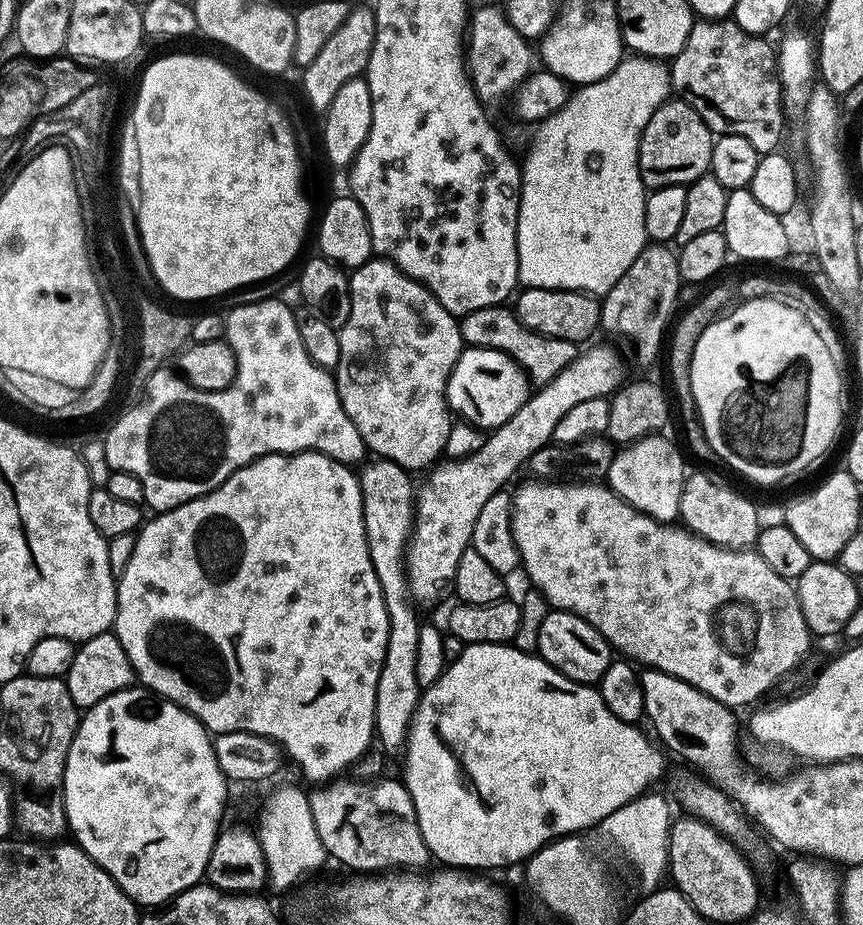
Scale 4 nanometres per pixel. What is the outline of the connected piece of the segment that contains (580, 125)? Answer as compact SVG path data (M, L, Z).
M632 54L622 59L604 80L577 87L555 114L539 121L528 157L522 160L520 217L516 231L521 285L607 294L618 278L630 270L648 240L644 225L646 189L638 162L640 139L650 118L669 99L671 88L667 63L651 56Z

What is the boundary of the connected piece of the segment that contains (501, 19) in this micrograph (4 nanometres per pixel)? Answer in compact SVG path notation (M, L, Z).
M480 8L471 13L470 16L470 41L467 47L467 63L470 67L470 75L472 84L476 87L476 95L481 101L489 102L494 96L500 96L503 92L511 93L518 88L520 83L527 80L533 71L532 56L534 60L534 52L530 49L529 41L525 40L522 34L518 34L518 30L514 30L514 26L510 26L505 17L496 9Z

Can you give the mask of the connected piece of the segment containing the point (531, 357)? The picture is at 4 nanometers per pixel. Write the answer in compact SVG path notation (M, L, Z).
M504 304L486 306L482 310L469 312L459 321L459 326L460 339L465 345L474 348L493 348L506 353L514 363L519 364L528 373L531 381L540 386L549 384L559 372L566 370L566 366L570 366L570 362L578 354L577 345L543 336L527 328L516 316L515 311Z

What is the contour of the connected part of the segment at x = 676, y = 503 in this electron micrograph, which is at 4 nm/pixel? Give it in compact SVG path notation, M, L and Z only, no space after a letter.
M653 434L633 440L631 444L617 451L608 471L606 484L638 511L645 512L661 522L672 522L680 514L680 499L685 479L684 460L680 457L679 450L664 434Z

